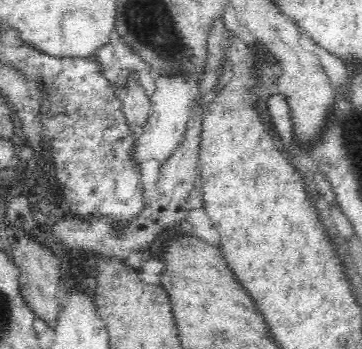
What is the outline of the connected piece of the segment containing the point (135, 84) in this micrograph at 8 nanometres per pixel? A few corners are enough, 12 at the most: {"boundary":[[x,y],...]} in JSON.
{"boundary":[[130,78],[117,98],[132,127],[142,129],[150,104],[140,82]]}

